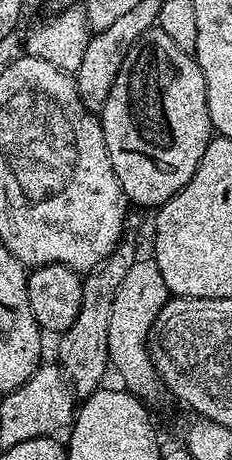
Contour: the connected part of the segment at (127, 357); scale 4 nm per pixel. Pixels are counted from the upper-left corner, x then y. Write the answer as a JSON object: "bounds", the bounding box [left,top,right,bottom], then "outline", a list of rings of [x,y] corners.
{"bounds":[107,256,171,396],"outline":[[[149,256],[138,257],[127,268],[119,292],[115,292],[115,304],[111,304],[111,325],[107,327],[107,344],[112,369],[122,378],[124,389],[138,396],[146,396],[159,386],[159,375],[153,357],[149,355],[149,334],[153,331],[159,312],[171,295],[159,272],[156,261]]]}

